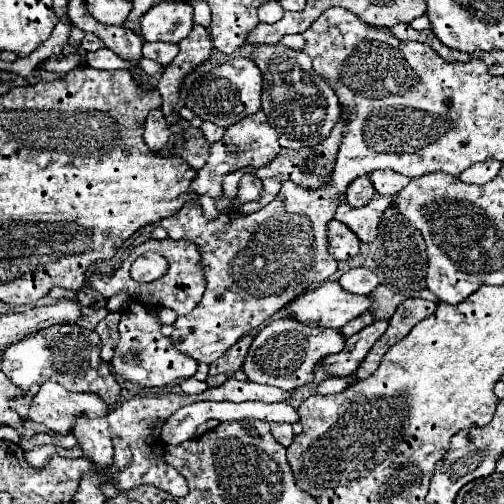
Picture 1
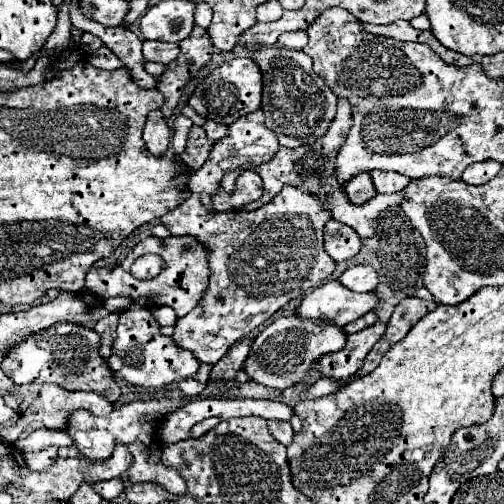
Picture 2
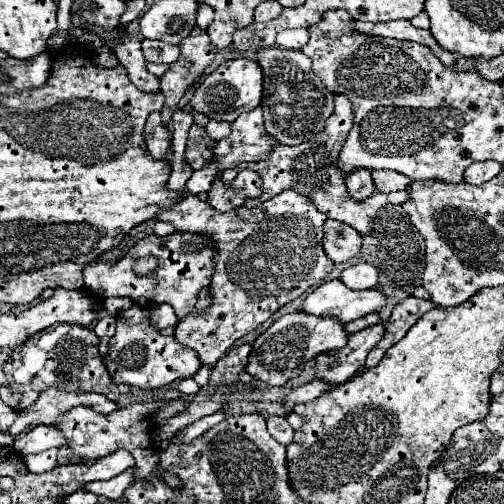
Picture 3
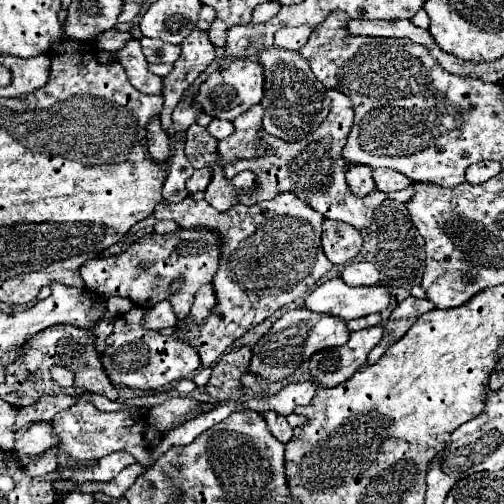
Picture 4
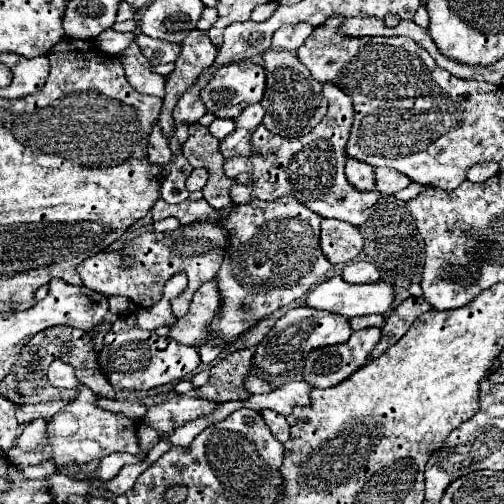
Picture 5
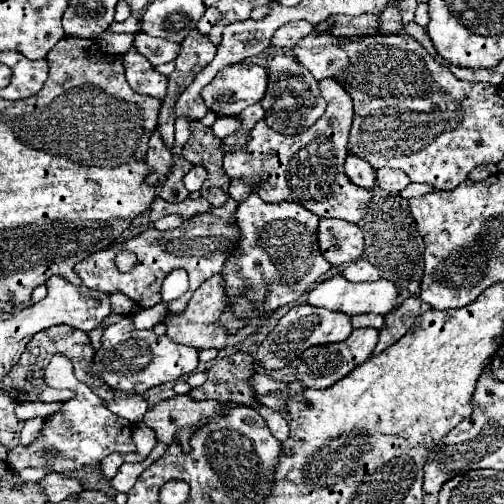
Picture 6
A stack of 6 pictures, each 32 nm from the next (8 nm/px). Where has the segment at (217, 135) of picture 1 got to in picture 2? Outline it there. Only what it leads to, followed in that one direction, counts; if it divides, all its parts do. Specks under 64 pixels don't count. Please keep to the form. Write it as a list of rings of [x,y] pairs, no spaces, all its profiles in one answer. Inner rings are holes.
[[[210,120],[204,124],[204,130],[206,130],[206,136],[214,142],[218,142],[220,138],[224,138],[228,134],[228,126],[220,126],[220,124],[210,122]]]

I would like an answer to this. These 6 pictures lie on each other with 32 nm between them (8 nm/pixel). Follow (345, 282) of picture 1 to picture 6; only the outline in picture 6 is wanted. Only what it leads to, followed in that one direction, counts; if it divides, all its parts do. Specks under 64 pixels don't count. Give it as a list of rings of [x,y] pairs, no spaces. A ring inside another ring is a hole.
[[[356,260],[356,262],[348,264],[344,268],[342,276],[350,282],[366,282],[366,280],[378,280],[380,278],[376,266],[372,266],[370,262],[364,262],[364,260]]]

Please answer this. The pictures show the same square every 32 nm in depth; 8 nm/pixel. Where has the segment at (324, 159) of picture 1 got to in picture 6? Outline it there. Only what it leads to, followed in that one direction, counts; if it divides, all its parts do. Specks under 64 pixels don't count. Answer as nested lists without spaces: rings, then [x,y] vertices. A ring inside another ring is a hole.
[[[324,78],[318,82],[320,86],[320,94],[326,100],[326,112],[320,116],[320,120],[314,122],[314,126],[310,126],[308,130],[304,130],[302,134],[296,136],[286,136],[280,134],[276,130],[272,130],[266,120],[258,120],[256,126],[252,130],[248,130],[246,134],[246,146],[236,148],[234,152],[224,154],[224,170],[230,176],[232,184],[230,184],[230,194],[234,200],[242,202],[250,192],[258,192],[260,198],[264,202],[270,204],[280,204],[280,202],[296,202],[302,204],[306,210],[314,212],[316,216],[324,216],[324,218],[340,218],[340,220],[348,220],[348,222],[360,222],[360,218],[366,214],[366,204],[370,202],[372,194],[356,184],[352,184],[348,180],[348,176],[344,174],[344,158],[348,154],[348,132],[350,132],[350,124],[352,124],[352,98],[350,94],[342,88],[342,84],[336,78]],[[254,180],[266,180],[264,186],[260,186],[258,190],[254,188]]]

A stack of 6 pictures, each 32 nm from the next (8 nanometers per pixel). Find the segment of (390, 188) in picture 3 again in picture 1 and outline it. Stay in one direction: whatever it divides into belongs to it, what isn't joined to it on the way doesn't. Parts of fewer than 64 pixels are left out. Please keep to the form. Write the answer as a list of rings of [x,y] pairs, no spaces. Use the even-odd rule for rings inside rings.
[[[374,170],[368,176],[378,194],[396,194],[410,182],[408,176],[402,176],[392,170]]]

